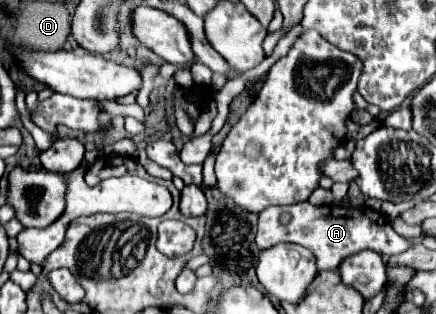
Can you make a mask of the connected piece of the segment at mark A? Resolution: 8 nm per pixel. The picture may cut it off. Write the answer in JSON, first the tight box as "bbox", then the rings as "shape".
{"bbox":[257,202,411,270],"shape":[[[299,202],[299,204],[291,204],[291,206],[269,206],[267,210],[263,210],[259,214],[259,222],[257,222],[257,246],[259,248],[269,248],[277,242],[293,242],[299,246],[309,248],[315,254],[315,260],[319,264],[319,270],[337,270],[337,266],[341,264],[341,260],[345,256],[351,256],[359,250],[373,250],[377,254],[383,256],[397,256],[405,250],[411,248],[411,242],[401,238],[393,228],[391,222],[383,216],[377,214],[375,210],[371,210],[371,214],[367,210],[355,210],[355,208],[343,208],[343,206],[313,206],[311,202]]]}

